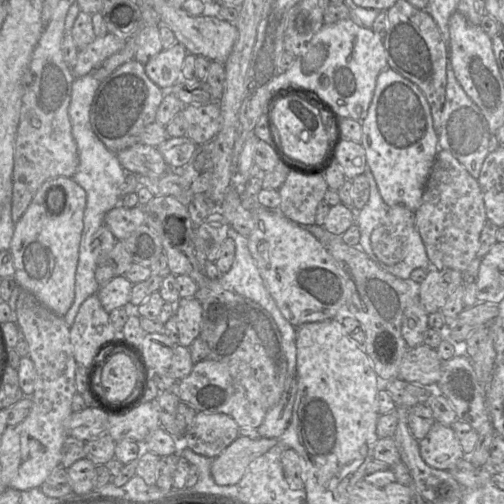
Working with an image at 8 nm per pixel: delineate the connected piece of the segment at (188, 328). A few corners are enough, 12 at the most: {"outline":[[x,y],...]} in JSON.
{"outline":[[196,297],[175,304],[178,344],[200,336],[202,306]]}

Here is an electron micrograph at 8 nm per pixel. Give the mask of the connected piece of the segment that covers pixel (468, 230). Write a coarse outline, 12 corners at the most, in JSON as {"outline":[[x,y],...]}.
{"outline":[[438,150],[415,216],[431,268],[466,271],[488,219]]}

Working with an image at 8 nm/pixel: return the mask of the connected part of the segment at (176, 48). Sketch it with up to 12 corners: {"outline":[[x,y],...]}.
{"outline":[[178,42],[144,64],[160,88],[181,79],[187,53]]}

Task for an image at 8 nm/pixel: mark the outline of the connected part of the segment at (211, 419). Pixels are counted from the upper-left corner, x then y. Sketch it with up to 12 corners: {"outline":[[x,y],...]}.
{"outline":[[197,412],[181,447],[214,459],[239,436],[226,414]]}

